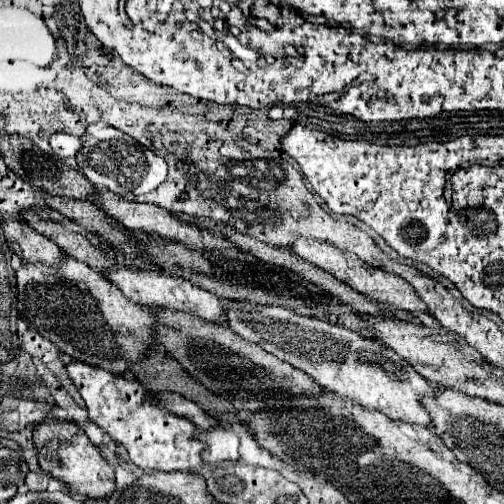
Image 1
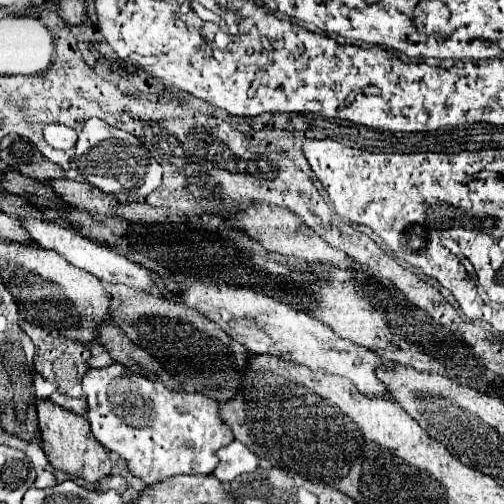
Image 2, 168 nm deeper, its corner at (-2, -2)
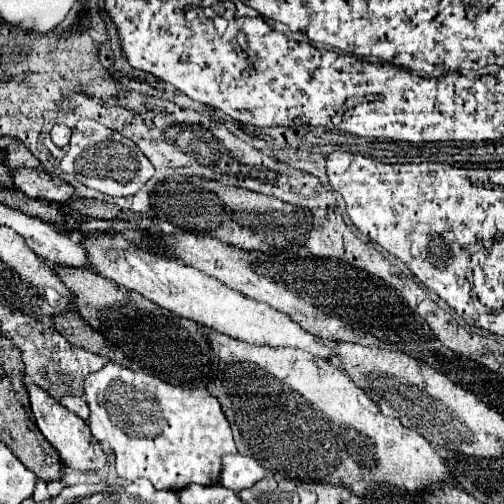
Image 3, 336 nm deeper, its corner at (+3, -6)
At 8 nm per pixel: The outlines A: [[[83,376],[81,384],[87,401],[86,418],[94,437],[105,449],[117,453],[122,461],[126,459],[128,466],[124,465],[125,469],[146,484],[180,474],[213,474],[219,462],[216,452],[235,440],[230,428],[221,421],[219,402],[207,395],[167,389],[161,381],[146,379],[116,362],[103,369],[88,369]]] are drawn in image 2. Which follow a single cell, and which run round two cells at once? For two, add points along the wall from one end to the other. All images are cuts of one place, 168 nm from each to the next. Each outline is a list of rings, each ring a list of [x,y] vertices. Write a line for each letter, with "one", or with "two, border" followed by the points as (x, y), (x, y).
A: one

